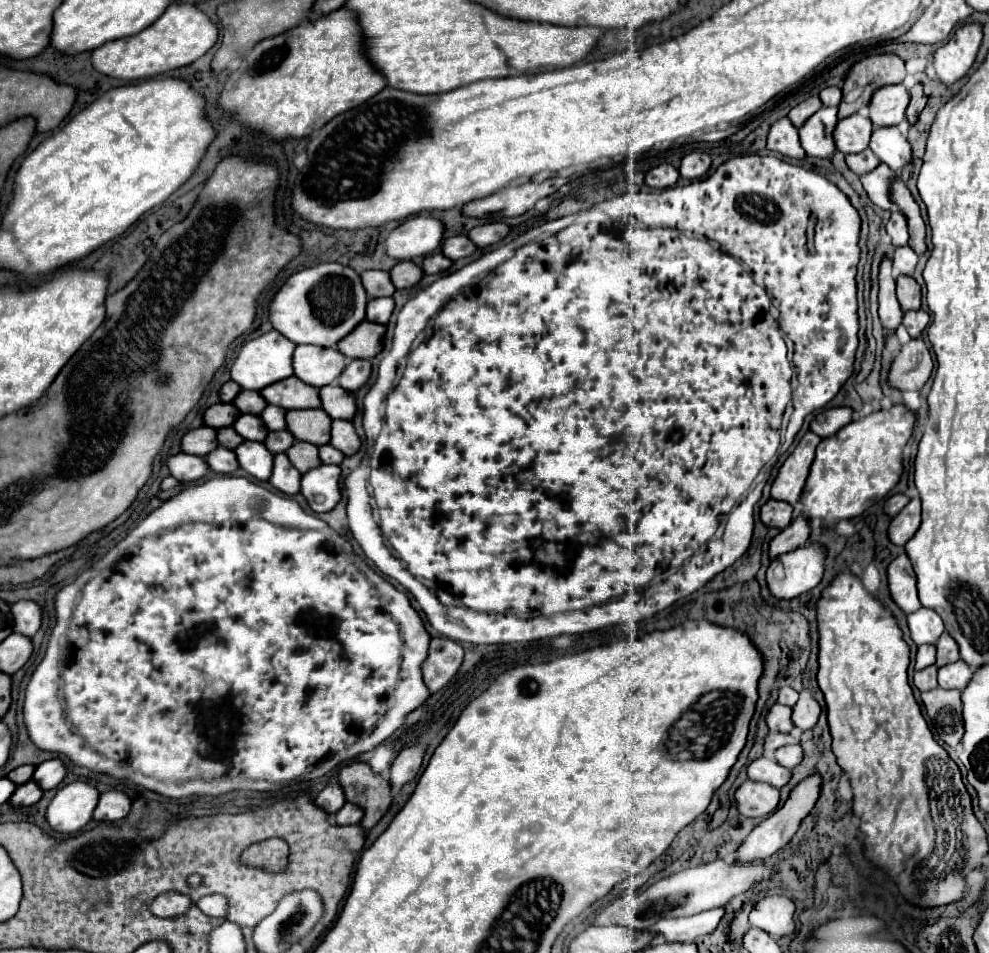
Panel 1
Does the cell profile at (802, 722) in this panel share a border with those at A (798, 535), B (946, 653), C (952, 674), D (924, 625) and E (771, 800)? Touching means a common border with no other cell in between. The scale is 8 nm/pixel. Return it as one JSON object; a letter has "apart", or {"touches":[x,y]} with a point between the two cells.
{"A":"apart","B":"apart","C":"apart","D":"apart","E":"apart"}

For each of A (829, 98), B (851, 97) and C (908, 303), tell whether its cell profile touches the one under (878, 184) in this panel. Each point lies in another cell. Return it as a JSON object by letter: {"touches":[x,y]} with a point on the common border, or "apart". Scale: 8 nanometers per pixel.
{"A":"apart","B":"apart","C":"apart"}

